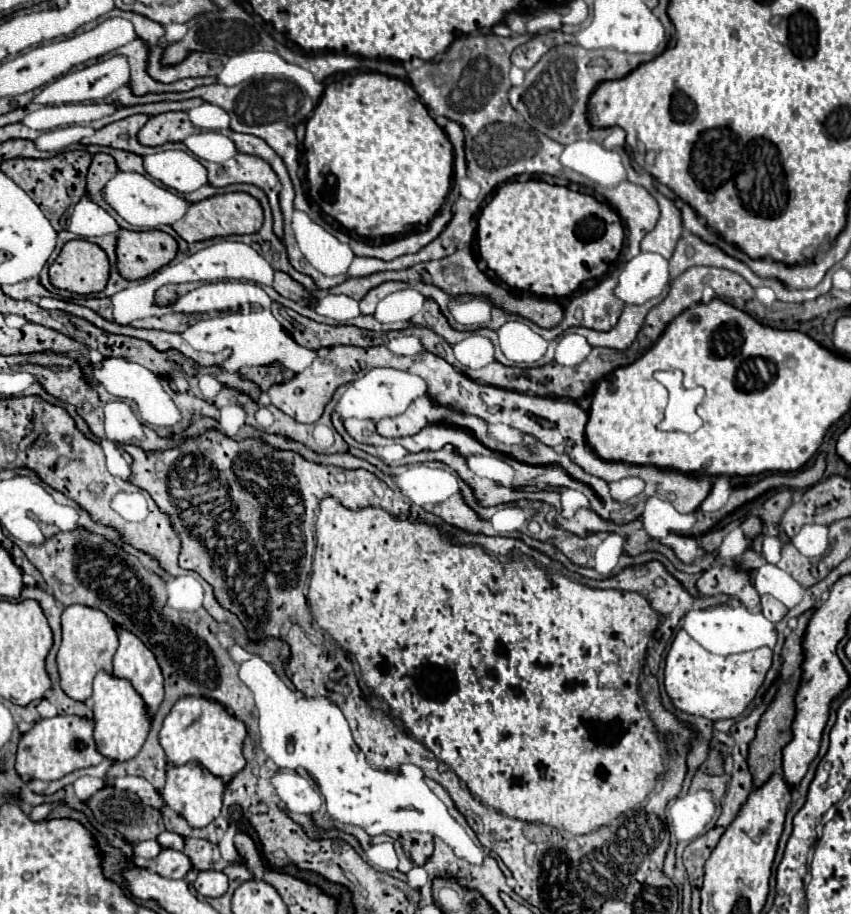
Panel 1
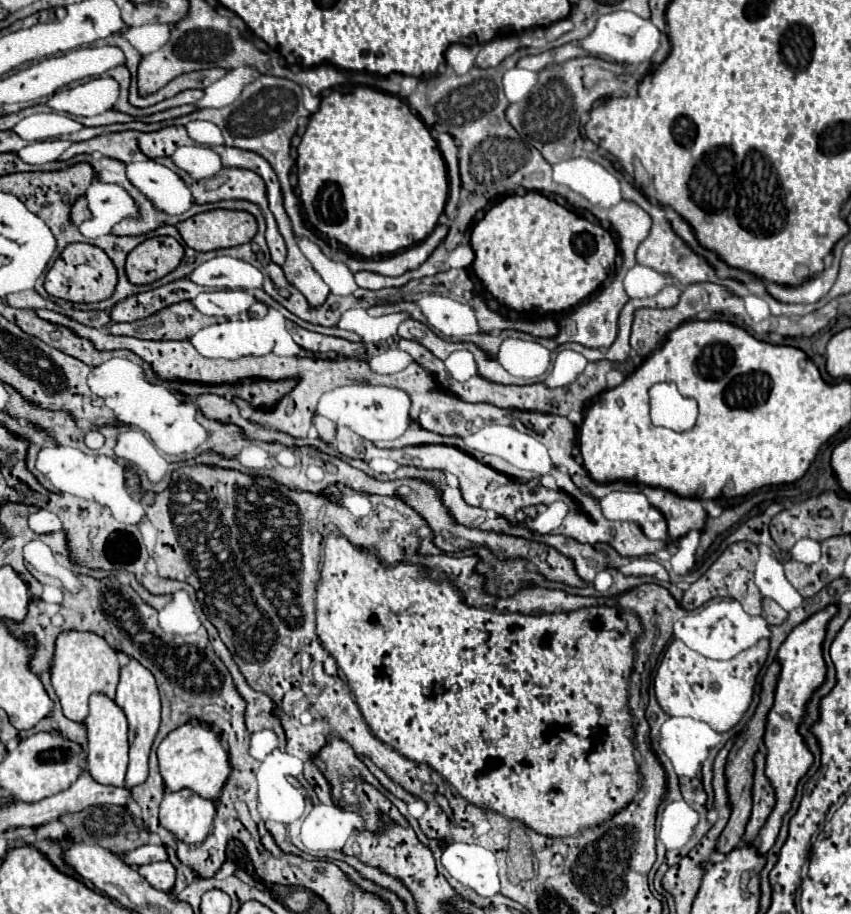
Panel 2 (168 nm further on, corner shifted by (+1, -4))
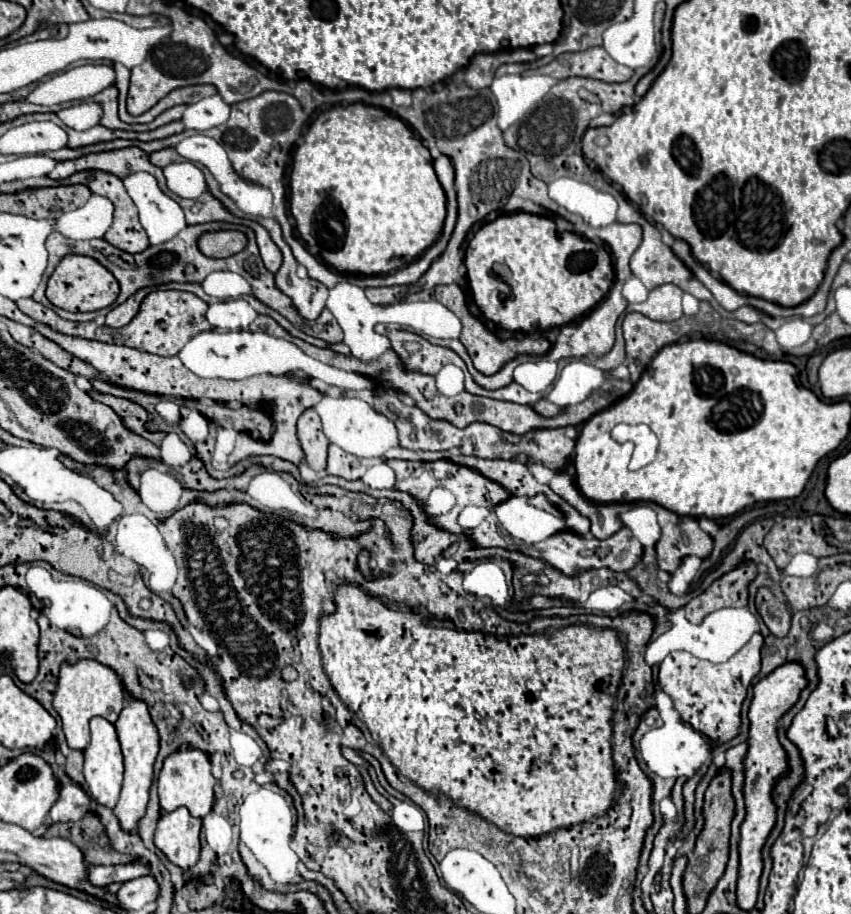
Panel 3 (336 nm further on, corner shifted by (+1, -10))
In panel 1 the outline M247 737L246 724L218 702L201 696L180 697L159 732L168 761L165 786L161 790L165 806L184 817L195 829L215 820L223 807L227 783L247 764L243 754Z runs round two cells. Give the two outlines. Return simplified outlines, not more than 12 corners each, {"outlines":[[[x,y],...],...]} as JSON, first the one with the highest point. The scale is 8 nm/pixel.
{"outlines":[[[180,697],[159,741],[171,765],[228,783],[247,761],[246,724],[209,698]],[[199,762],[168,763],[161,796],[191,827],[220,814],[226,785]]]}

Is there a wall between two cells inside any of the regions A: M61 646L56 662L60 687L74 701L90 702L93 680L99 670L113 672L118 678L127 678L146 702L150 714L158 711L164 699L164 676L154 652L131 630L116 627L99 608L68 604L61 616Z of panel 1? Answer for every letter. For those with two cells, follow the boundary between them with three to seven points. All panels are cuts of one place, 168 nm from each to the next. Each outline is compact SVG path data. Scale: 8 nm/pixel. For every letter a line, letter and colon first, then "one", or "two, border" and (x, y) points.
A: two, border (117, 627), (116, 636), (118, 644), (112, 656), (112, 671)

